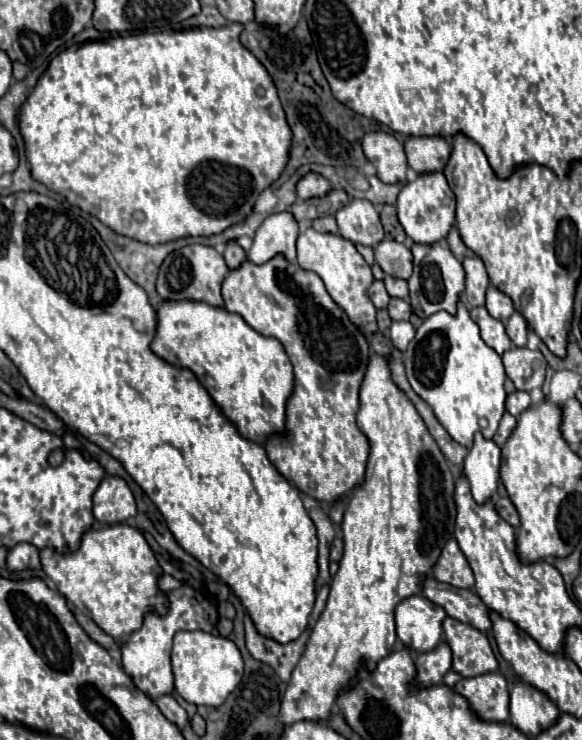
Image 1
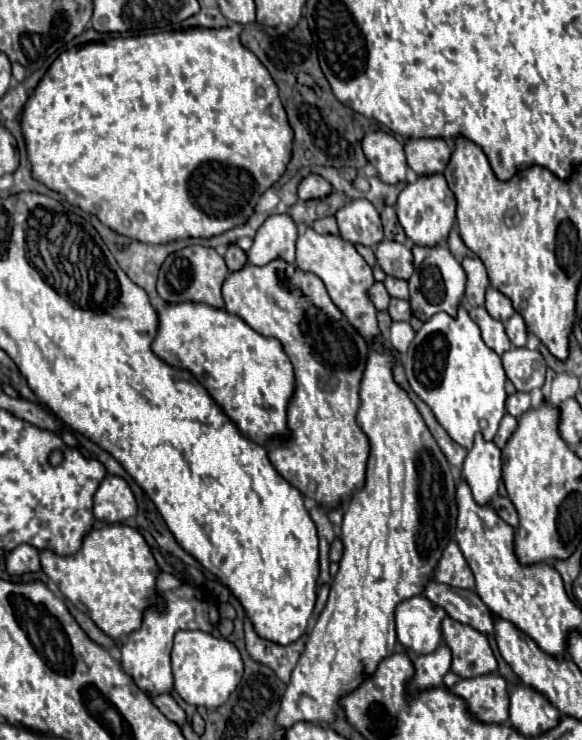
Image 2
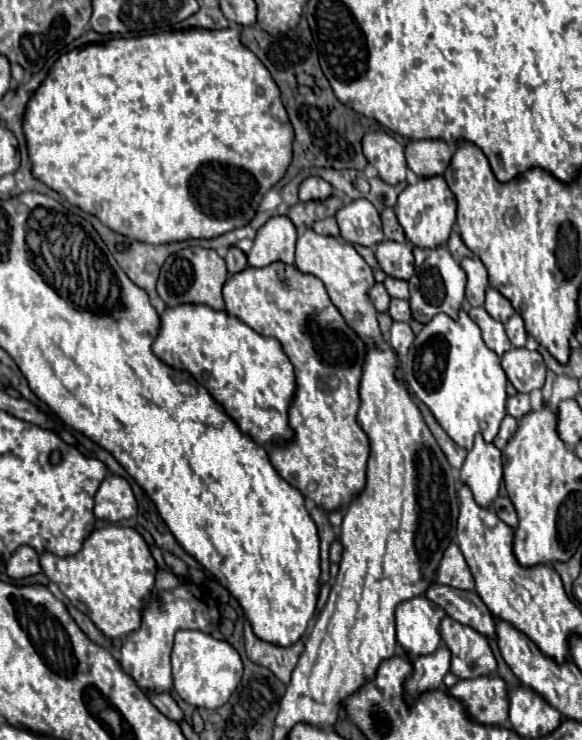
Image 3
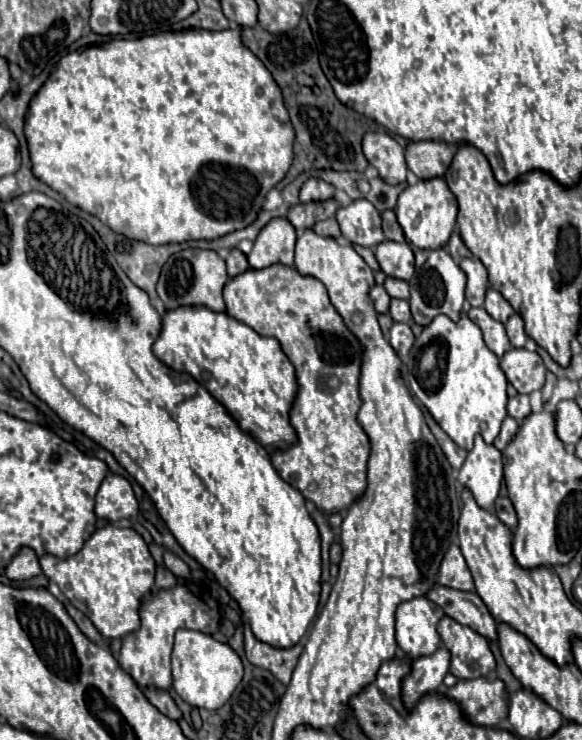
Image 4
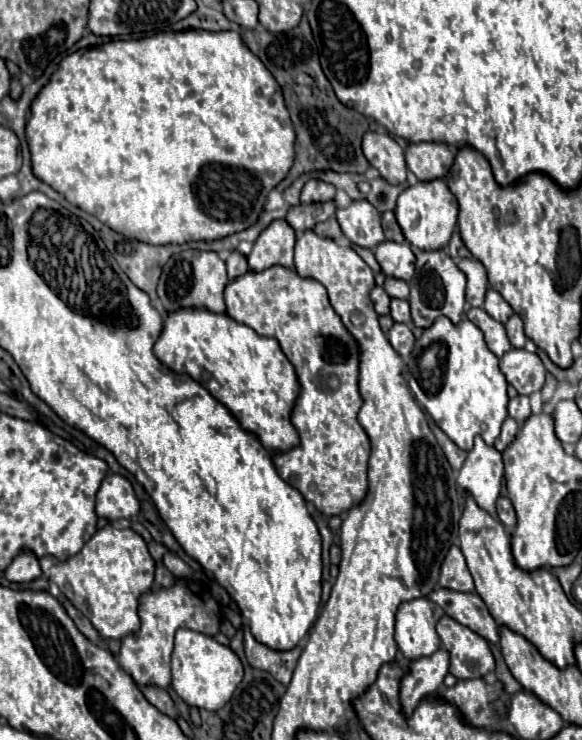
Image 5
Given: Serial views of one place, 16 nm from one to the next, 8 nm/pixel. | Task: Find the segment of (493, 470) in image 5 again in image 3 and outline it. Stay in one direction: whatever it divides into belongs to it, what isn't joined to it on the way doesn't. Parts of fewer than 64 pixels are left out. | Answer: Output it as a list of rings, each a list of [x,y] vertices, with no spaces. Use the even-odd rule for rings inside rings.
[[[476,434],[474,448],[464,460],[460,482],[464,482],[472,490],[474,500],[480,506],[490,506],[498,496],[498,488],[502,482],[500,450],[492,442],[486,442],[482,434]]]

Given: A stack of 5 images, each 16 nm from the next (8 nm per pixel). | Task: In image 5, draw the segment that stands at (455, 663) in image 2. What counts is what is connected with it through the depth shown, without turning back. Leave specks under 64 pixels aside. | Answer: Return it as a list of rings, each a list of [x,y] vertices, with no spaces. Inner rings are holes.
[[[442,616],[436,632],[450,652],[450,674],[456,678],[482,678],[494,670],[496,664],[488,642],[468,626],[458,624],[450,616]]]

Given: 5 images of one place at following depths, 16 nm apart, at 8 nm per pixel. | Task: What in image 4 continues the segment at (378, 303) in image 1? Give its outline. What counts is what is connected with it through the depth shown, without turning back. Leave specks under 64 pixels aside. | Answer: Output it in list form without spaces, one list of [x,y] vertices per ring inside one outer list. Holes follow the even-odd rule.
[[[376,284],[376,286],[370,290],[370,298],[372,298],[372,302],[374,302],[376,312],[380,312],[380,314],[388,312],[390,296],[388,296],[388,292],[384,290],[384,286],[382,286],[382,284]]]

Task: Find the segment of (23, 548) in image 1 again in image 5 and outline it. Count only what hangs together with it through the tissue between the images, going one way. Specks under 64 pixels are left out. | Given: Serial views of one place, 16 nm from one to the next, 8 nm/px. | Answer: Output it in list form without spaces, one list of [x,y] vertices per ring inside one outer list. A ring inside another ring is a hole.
[[[22,550],[6,568],[6,578],[10,582],[30,582],[38,576],[42,576],[42,570],[38,558],[30,550]]]

